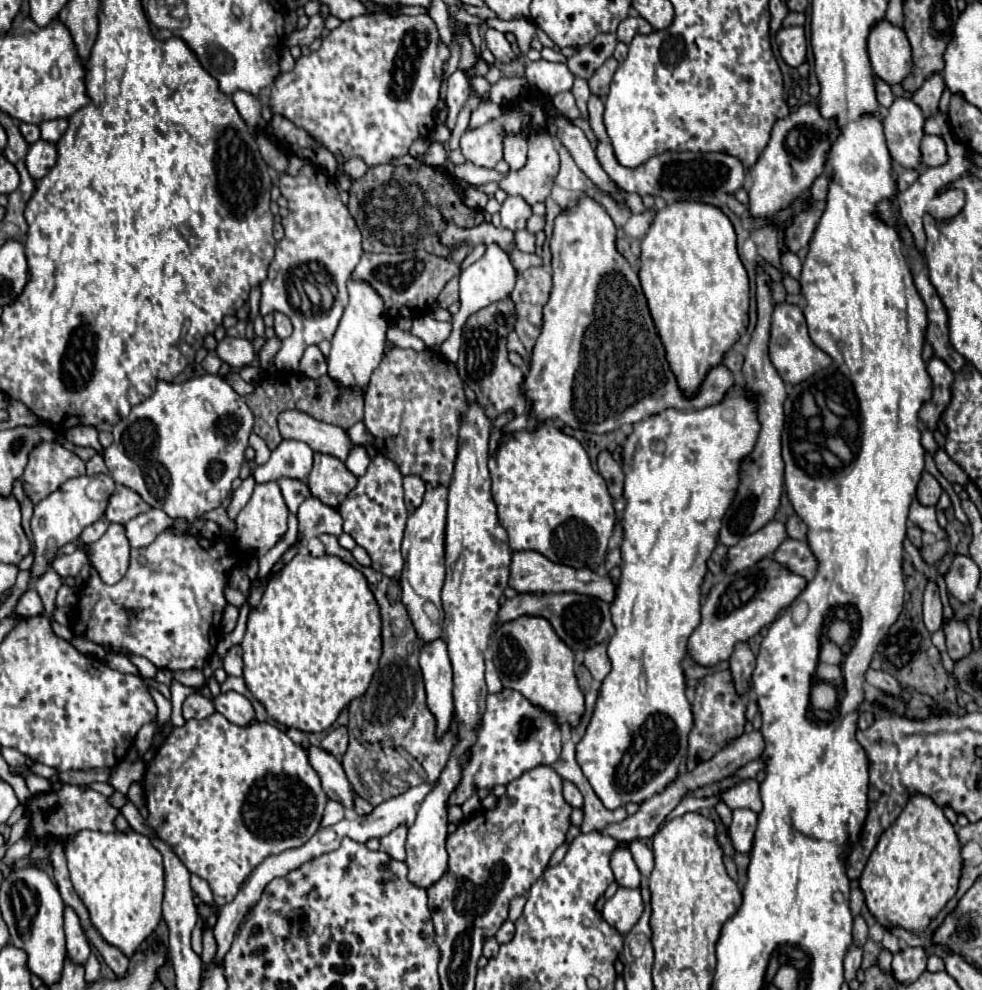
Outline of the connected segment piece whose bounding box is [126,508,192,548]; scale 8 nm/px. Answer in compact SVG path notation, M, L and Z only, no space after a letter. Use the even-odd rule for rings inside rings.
M152 508L150 512L138 514L126 524L126 536L130 540L132 548L148 546L162 530L166 528L178 528L178 530L190 530L192 524L182 524L182 520L170 520L166 512L158 512L158 508Z

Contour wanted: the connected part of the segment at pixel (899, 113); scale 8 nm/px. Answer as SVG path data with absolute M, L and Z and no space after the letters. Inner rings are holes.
M896 96L892 106L886 108L882 124L890 156L904 168L918 168L922 160L920 140L924 136L924 116L918 104L906 96Z

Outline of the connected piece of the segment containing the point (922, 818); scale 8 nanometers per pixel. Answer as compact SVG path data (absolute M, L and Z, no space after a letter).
M914 794L908 800L906 808L900 812L898 820L880 836L860 876L860 888L866 896L870 912L884 928L888 928L890 924L892 926L898 924L910 932L922 932L930 924L930 920L946 906L946 902L956 894L960 876L962 876L962 856L954 826L948 822L942 808L938 808L938 804L930 800L930 796Z

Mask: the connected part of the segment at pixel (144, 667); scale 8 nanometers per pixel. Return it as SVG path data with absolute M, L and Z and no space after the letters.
M128 656L136 666L138 666L138 672L148 678L148 680L156 680L156 672L158 668L154 668L154 664L150 664L150 660L142 658L142 656Z

